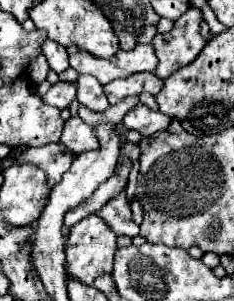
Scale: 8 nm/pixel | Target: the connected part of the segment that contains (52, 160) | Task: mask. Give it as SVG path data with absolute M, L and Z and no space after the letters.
M46 144L40 148L26 148L16 158L16 162L30 162L38 168L42 168L48 174L48 184L58 184L62 180L62 174L70 168L74 156L66 150L66 146Z

